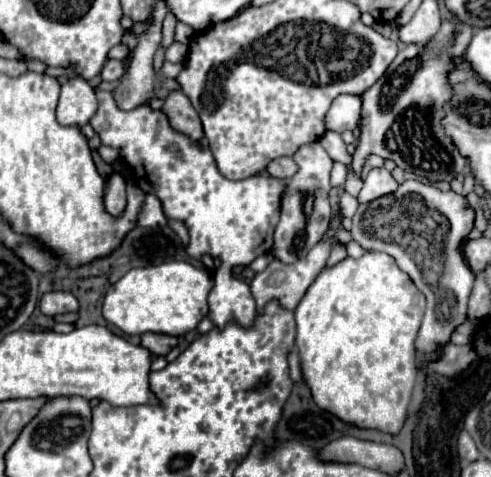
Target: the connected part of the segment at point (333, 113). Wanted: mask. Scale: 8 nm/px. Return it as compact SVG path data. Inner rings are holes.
M340 94L332 102L332 108L326 116L326 130L344 132L354 130L360 120L360 108L362 108L362 94Z

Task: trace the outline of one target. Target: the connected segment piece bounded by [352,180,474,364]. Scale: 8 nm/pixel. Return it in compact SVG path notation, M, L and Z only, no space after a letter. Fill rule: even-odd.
M408 180L398 186L396 194L392 196L382 196L378 200L372 200L368 204L360 204L358 212L352 218L352 238L362 244L366 250L380 250L390 254L398 266L412 278L412 282L418 286L418 290L426 296L426 310L422 318L422 326L416 338L416 348L418 348L418 360L420 364L436 358L436 350L440 344L448 342L450 332L466 320L466 304L472 292L474 284L474 274L468 268L460 246L468 236L470 226L474 224L474 212L468 208L466 200L460 194L442 192L430 184L422 184L418 180Z

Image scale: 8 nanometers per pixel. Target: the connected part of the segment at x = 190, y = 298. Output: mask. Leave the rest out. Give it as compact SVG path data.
M171 260L164 264L132 268L106 294L102 314L106 322L118 326L124 334L172 334L182 336L194 330L208 314L208 292L212 276L206 270L194 268L187 261Z

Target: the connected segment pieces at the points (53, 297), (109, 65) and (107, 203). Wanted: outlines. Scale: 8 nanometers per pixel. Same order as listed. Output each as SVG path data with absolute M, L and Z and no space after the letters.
M58 290L58 292L46 292L40 298L40 310L46 316L54 316L54 314L64 314L64 312L74 312L78 310L78 300L74 298L74 294Z
M106 60L104 68L102 68L102 72L100 72L102 80L106 80L106 82L118 80L122 74L124 74L124 64L122 64L120 60Z
M112 174L108 180L108 190L104 194L104 208L110 216L120 218L126 210L126 186L124 186L124 178L120 174Z

